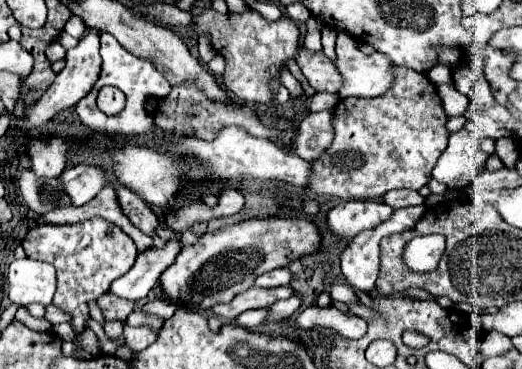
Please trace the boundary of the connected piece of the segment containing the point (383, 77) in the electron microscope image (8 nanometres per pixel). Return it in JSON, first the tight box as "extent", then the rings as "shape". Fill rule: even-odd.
{"extent":[335,31,393,97],"shape":[[[339,31],[335,67],[343,77],[339,97],[379,97],[393,81],[393,65],[383,53],[365,55],[349,33]]]}

